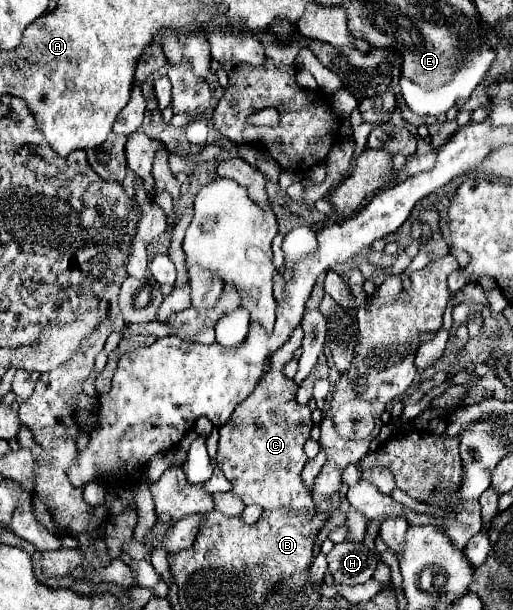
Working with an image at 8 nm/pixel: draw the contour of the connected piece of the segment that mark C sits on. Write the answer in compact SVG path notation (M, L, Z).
M297 326L289 340L271 354L269 372L219 428L219 450L215 460L225 478L233 484L231 492L235 492L245 506L257 504L263 510L289 510L309 516L309 510L313 514L313 500L301 480L301 470L307 464L303 444L313 428L311 408L295 400L299 386L283 374L285 364L293 358L301 340L303 330Z

